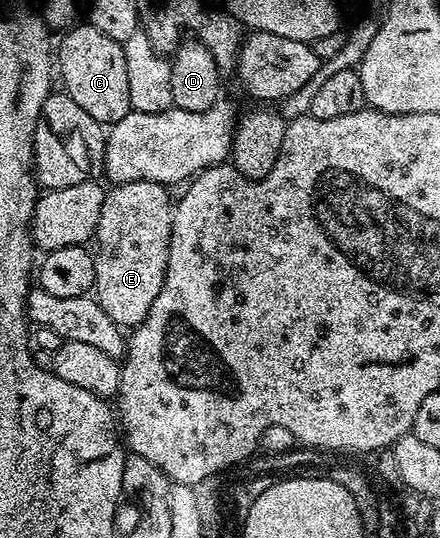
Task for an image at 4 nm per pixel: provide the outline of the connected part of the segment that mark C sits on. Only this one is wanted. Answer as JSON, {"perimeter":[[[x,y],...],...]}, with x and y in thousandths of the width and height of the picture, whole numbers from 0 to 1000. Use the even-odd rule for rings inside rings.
{"perimeter":[[[200,39],[177,41],[173,46],[155,52],[139,72],[139,89],[125,95],[125,125],[139,130],[139,154],[150,177],[170,188],[170,195],[182,195],[216,225],[232,232],[250,232],[273,225],[298,204],[298,164],[289,158],[289,106],[284,89],[273,80],[252,76],[252,69],[225,61]]]}

